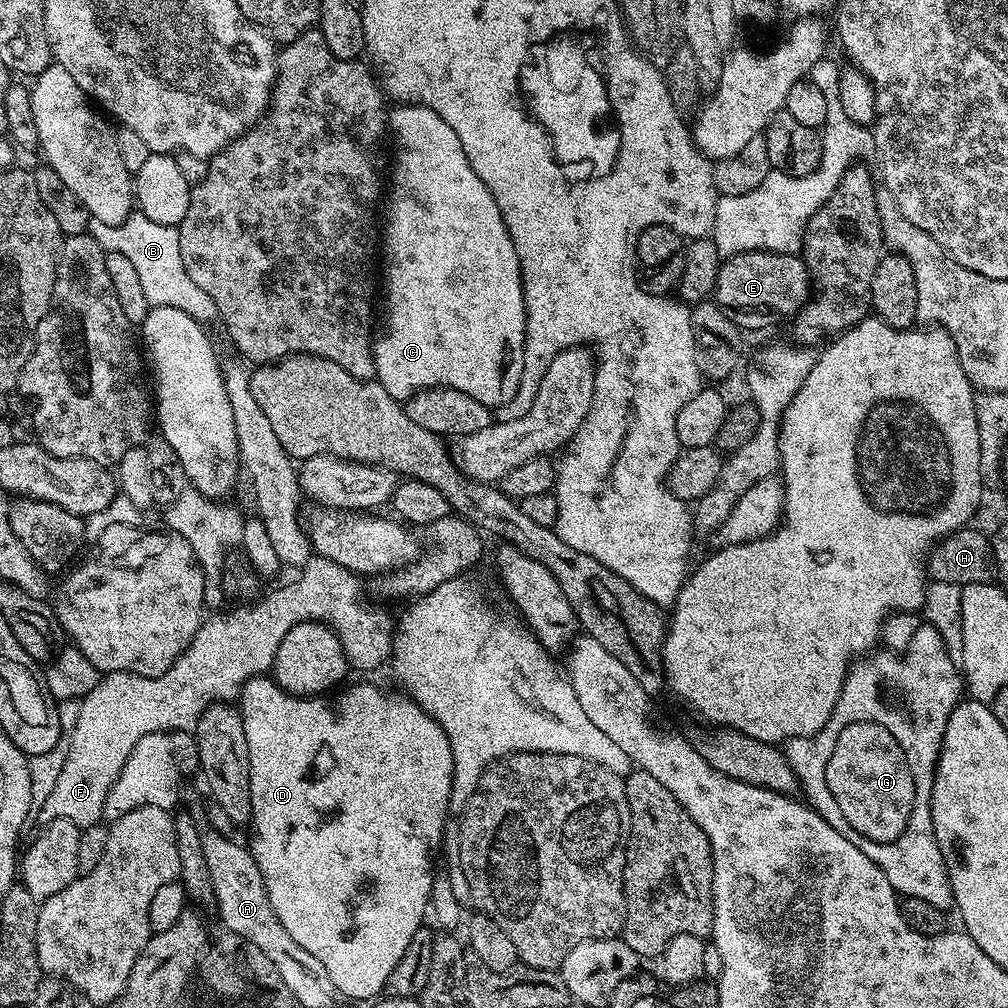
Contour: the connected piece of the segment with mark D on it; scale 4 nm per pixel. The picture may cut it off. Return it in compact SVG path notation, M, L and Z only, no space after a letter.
M265 674L247 680L238 693L240 717L246 730L246 746L250 750L250 828L256 831L256 841L250 844L250 851L254 862L258 862L258 870L262 870L266 894L270 894L270 906L274 906L274 914L278 914L278 922L286 926L290 938L294 938L302 950L310 950L310 954L314 954L314 958L326 966L326 974L330 974L330 982L334 982L337 993L341 997L349 996L352 1000L371 1001L383 993L386 978L390 978L390 970L398 966L398 958L406 954L410 938L414 938L416 931L425 923L424 912L426 916L430 908L434 881L432 864L428 859L435 848L441 847L449 823L447 820L454 778L450 742L433 716L419 708L411 696L396 692L383 692L376 684L356 684L349 692L331 698L291 696L285 688L277 686L271 675Z

